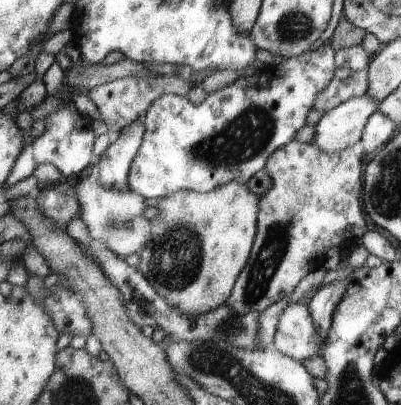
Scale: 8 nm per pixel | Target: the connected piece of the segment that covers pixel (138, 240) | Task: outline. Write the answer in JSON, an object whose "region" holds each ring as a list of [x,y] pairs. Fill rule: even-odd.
{"region":[[[97,166],[91,175],[85,179],[74,180],[77,197],[81,201],[81,221],[85,223],[89,235],[110,249],[120,258],[128,255],[140,255],[146,249],[152,238],[152,225],[150,219],[143,216],[147,205],[145,198],[139,192],[129,190],[116,190],[106,188],[98,179]]]}

